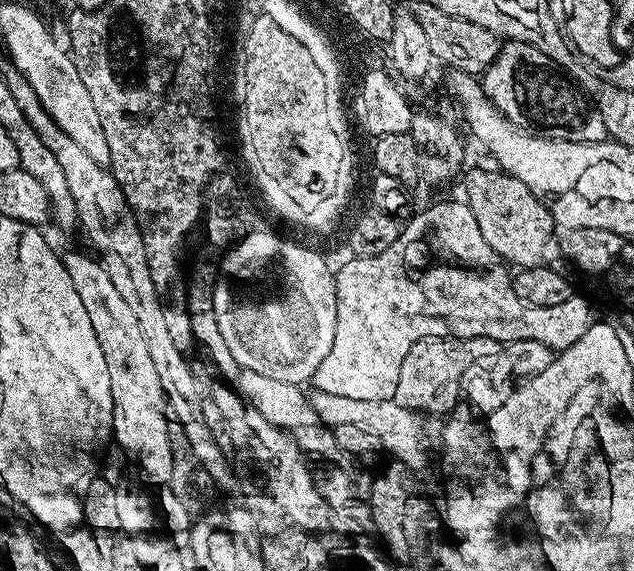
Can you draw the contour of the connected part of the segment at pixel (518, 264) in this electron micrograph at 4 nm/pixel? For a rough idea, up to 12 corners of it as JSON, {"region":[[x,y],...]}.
{"region":[[471,167],[464,198],[483,241],[542,266],[552,210],[500,169]]}

